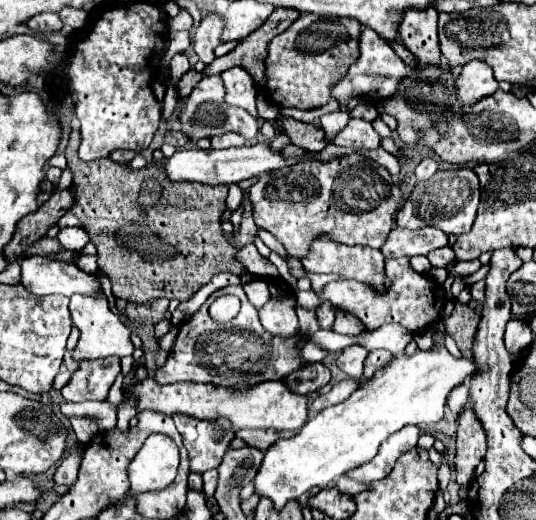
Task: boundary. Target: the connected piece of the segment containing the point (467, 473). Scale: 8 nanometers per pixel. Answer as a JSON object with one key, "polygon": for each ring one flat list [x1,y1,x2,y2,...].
{"polygon":[[463,409,457,417,457,447,455,447,455,467,457,483,469,485,475,467,483,461,487,453,487,437,481,421,475,417,473,409]]}

